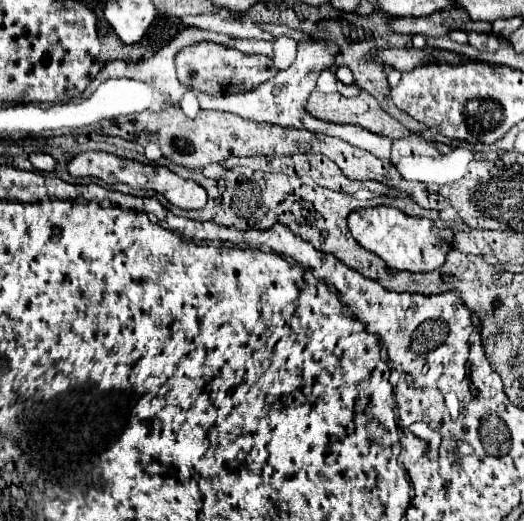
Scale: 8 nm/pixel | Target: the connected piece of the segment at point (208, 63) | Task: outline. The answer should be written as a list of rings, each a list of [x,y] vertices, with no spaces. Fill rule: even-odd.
[[[200,41],[176,55],[178,79],[192,89],[198,89],[208,95],[228,95],[228,93],[248,93],[272,79],[280,69],[274,67],[272,59],[266,55],[246,55],[238,49],[224,47],[212,41]]]

